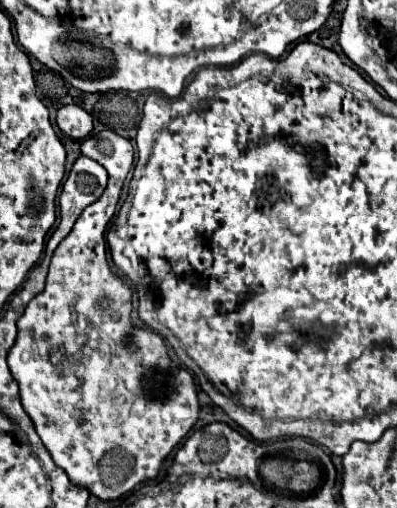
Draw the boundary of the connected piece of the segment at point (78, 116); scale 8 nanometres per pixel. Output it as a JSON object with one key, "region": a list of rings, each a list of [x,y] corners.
{"region":[[[63,105],[57,111],[57,127],[71,139],[85,139],[93,129],[93,119],[79,105]]]}

